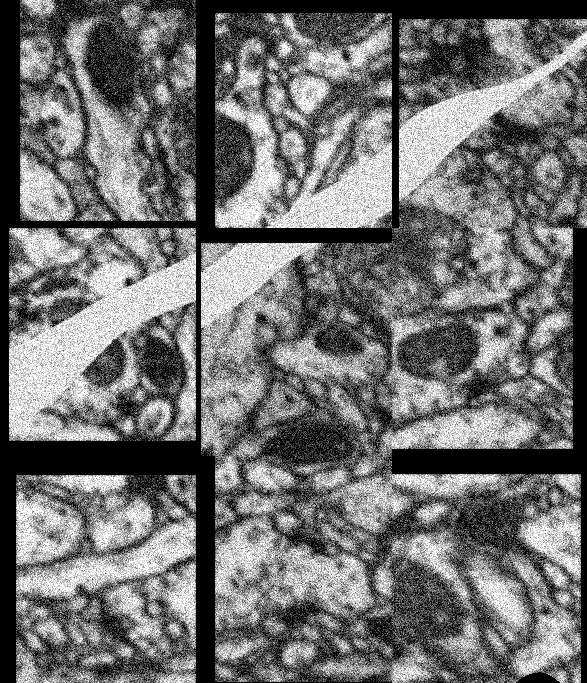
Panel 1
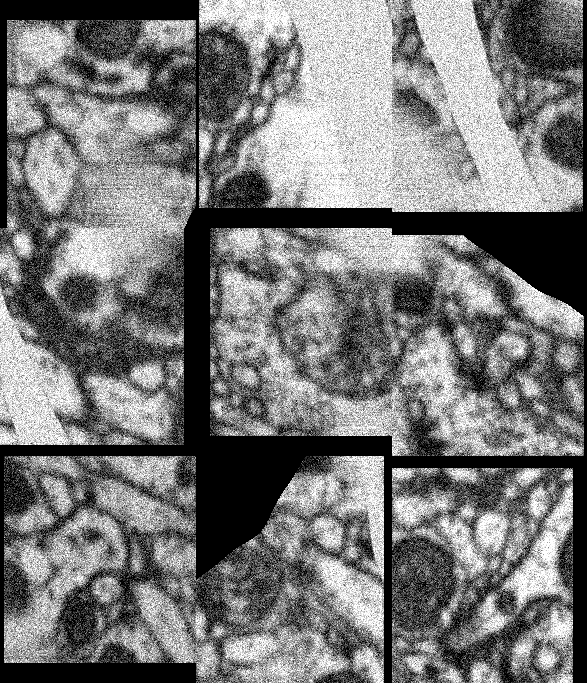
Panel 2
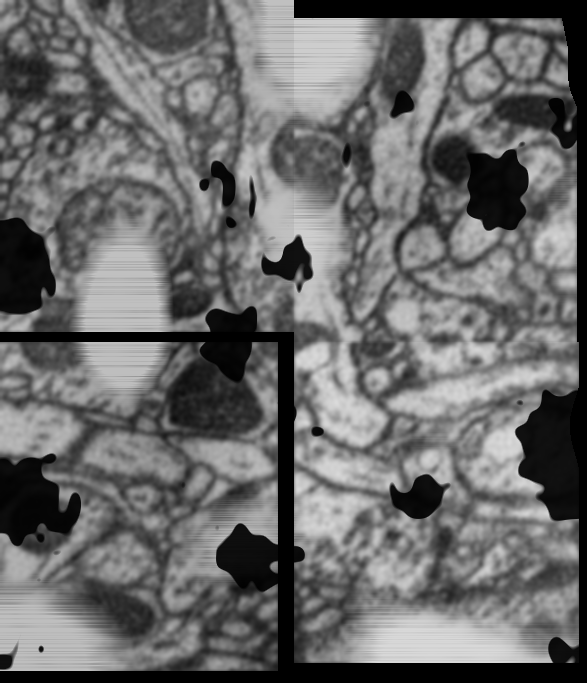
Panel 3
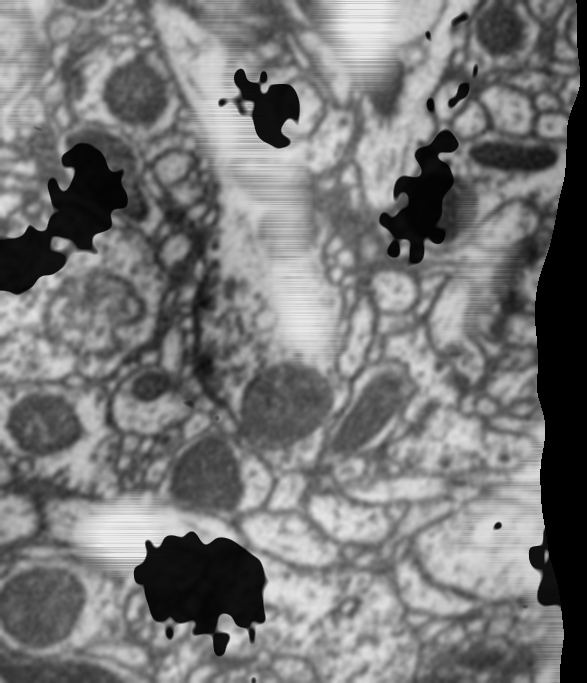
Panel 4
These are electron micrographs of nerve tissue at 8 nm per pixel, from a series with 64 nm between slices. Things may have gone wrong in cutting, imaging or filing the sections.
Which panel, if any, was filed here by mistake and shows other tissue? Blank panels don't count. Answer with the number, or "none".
none

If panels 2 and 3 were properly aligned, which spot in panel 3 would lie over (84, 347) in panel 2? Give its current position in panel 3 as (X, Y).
(74, 484)

